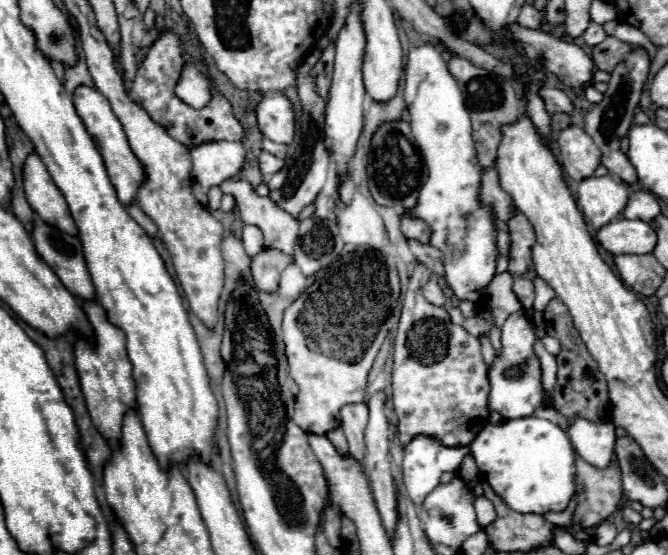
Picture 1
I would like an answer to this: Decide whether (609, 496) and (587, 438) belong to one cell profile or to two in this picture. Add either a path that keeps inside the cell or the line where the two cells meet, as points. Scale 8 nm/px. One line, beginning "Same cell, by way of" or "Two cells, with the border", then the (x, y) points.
Two cells, with the border (575, 456), (581, 457), (584, 461), (598, 469), (607, 469), (614, 458)

